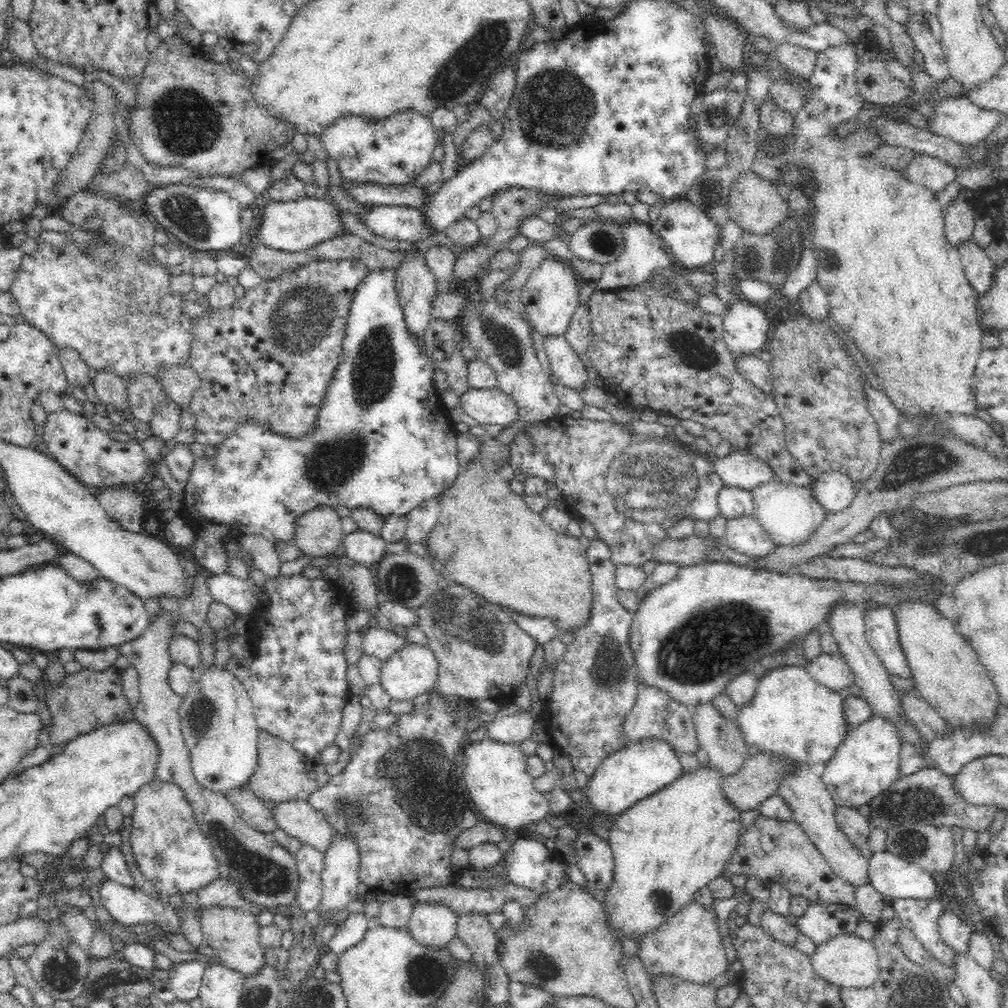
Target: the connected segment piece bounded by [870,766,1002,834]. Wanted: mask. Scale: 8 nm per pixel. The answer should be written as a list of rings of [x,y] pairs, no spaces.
[[[923,766],[920,770],[918,770],[918,772],[914,772],[914,774],[898,777],[897,780],[892,784],[891,789],[885,790],[882,794],[878,794],[878,796],[874,798],[874,800],[872,800],[870,807],[872,811],[872,816],[871,816],[872,820],[870,820],[871,825],[873,827],[882,827],[885,830],[890,830],[893,827],[896,827],[905,823],[909,824],[911,821],[914,823],[917,823],[919,821],[919,822],[925,823],[926,825],[933,825],[936,827],[946,826],[947,828],[949,827],[950,829],[958,829],[958,830],[962,830],[963,832],[964,830],[972,830],[972,832],[976,832],[976,834],[978,834],[978,833],[983,833],[989,830],[992,824],[996,822],[996,818],[998,818],[998,816],[1002,814],[1002,810],[999,810],[996,806],[980,805],[980,803],[972,803],[968,801],[968,799],[966,799],[966,797],[964,797],[962,793],[960,793],[960,789],[956,787],[956,777],[948,776],[947,774],[944,774],[941,770],[938,770],[937,768],[930,767],[930,766]]]

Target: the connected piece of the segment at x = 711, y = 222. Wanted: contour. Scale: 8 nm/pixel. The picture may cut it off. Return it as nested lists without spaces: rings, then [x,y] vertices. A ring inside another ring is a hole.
[[[684,197],[668,200],[650,227],[661,237],[670,254],[680,260],[684,270],[700,268],[704,264],[712,262],[714,250],[724,238],[722,221]]]

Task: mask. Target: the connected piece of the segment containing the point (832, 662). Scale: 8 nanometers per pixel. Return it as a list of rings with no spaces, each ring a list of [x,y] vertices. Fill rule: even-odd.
[[[820,653],[807,665],[812,678],[828,688],[839,691],[853,682],[853,674],[841,654]]]

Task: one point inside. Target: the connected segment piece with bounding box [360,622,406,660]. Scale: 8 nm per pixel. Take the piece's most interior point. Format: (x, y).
(380, 642)

